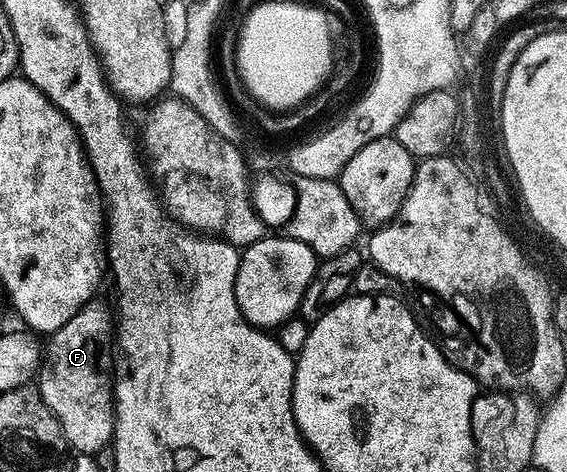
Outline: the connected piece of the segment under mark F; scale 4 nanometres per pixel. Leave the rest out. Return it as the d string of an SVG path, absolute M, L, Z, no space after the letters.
M90 301L83 305L83 309L79 309L79 313L75 313L75 317L71 317L71 321L67 321L67 325L63 325L58 331L52 332L48 336L48 341L43 347L43 358L40 368L35 376L35 386L37 392L43 397L43 401L47 405L47 409L51 409L51 413L59 421L59 425L63 429L63 437L67 437L70 448L74 452L82 455L95 456L104 452L106 448L113 442L113 401L111 398L111 375L109 379L109 311L103 304L98 301Z

